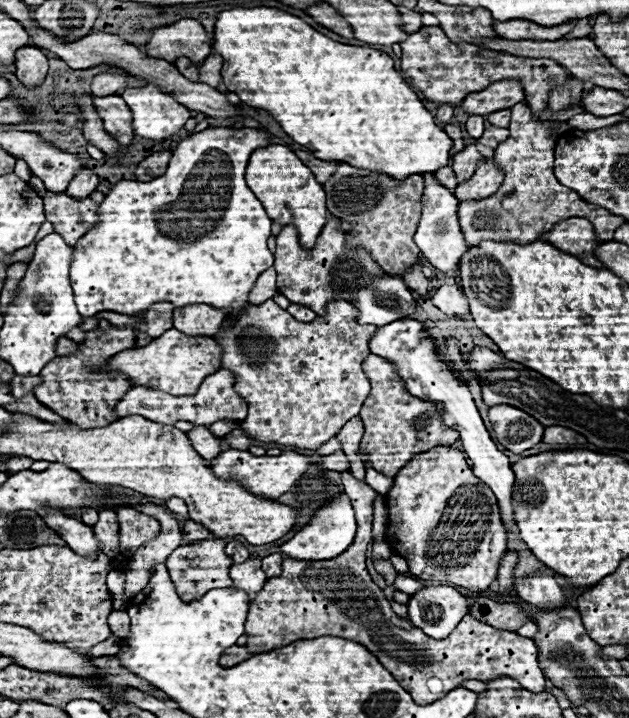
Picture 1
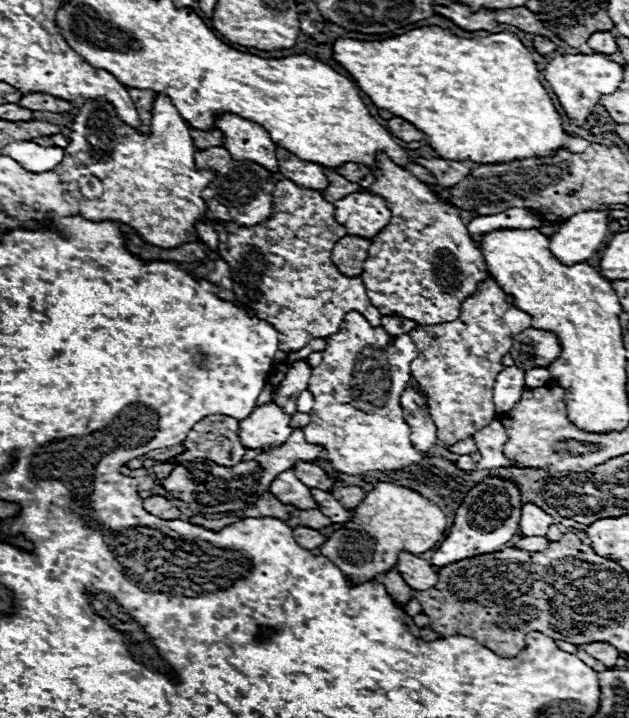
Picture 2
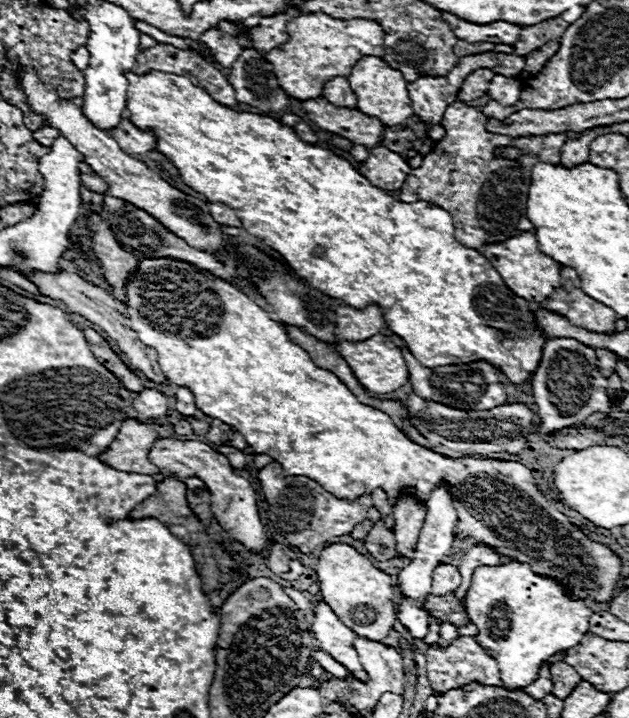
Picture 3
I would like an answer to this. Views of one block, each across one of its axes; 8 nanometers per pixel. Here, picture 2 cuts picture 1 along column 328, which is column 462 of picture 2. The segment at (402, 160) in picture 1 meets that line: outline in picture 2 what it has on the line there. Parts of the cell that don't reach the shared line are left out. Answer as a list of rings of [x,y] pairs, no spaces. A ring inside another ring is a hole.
[[[424,26],[382,42],[340,38],[334,42],[334,60],[350,72],[350,76],[360,84],[358,88],[366,92],[378,108],[410,120],[410,124],[424,132],[432,150],[442,158],[500,164],[522,158],[554,156],[556,150],[584,152],[590,146],[588,140],[564,130],[562,116],[542,84],[542,72],[532,60],[528,48],[512,32],[466,40],[438,26]]]

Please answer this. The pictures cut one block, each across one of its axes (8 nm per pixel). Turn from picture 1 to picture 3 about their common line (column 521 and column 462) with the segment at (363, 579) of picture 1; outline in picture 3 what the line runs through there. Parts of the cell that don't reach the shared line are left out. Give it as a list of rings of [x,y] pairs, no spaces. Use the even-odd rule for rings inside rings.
[[[458,636],[446,648],[434,642],[426,650],[426,660],[428,660],[428,680],[434,692],[446,692],[450,688],[460,688],[462,684],[468,684],[474,680],[482,684],[490,684],[490,686],[502,686],[498,662],[484,652],[484,648],[476,642],[474,636]]]

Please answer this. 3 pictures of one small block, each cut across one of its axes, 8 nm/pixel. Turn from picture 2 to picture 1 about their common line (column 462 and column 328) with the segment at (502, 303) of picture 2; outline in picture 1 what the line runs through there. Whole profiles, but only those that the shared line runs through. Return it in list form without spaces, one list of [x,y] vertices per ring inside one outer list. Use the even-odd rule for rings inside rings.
[[[268,300],[260,306],[250,306],[230,328],[218,330],[214,338],[224,348],[220,368],[228,368],[236,374],[236,392],[248,402],[248,418],[240,424],[246,436],[260,442],[316,450],[320,444],[336,436],[350,418],[358,416],[370,394],[370,382],[362,372],[362,360],[370,354],[368,342],[376,326],[358,324],[356,312],[358,310],[346,300],[330,300],[326,316],[302,324],[274,300]]]

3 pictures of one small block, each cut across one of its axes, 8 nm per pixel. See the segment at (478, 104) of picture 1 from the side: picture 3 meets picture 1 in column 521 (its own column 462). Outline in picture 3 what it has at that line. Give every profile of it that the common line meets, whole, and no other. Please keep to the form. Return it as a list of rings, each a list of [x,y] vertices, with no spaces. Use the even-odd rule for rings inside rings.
[[[480,68],[478,72],[472,72],[466,82],[462,84],[460,92],[458,92],[458,100],[460,102],[470,102],[470,100],[478,100],[480,96],[486,94],[486,88],[490,84],[490,76],[494,76],[494,72]]]

